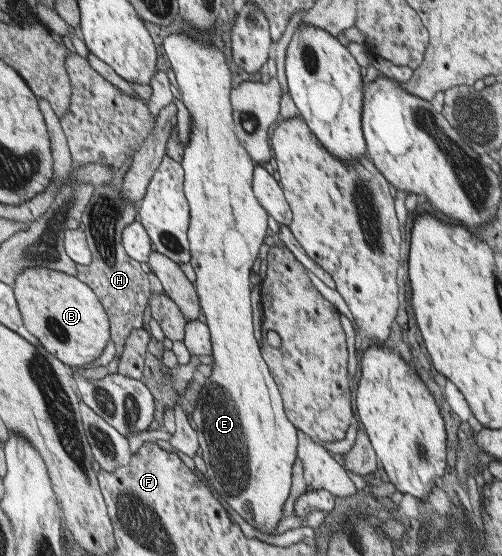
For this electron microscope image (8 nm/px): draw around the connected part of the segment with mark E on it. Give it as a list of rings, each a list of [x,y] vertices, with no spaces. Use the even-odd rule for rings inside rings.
[[[172,34],[172,36],[165,36],[163,41],[163,48],[165,54],[171,64],[171,69],[175,72],[177,77],[177,83],[179,91],[182,95],[182,101],[190,110],[193,115],[193,132],[189,144],[185,147],[185,157],[182,160],[183,167],[185,168],[185,193],[187,200],[190,204],[190,214],[192,216],[191,225],[189,228],[189,241],[191,242],[191,253],[192,260],[191,266],[194,268],[196,274],[195,287],[197,288],[198,294],[200,295],[200,302],[203,308],[203,312],[206,318],[207,325],[210,327],[212,335],[212,350],[213,350],[213,364],[206,368],[206,372],[211,372],[212,375],[204,377],[202,375],[202,384],[194,385],[190,392],[191,400],[186,401],[186,404],[190,408],[194,408],[191,416],[196,424],[196,430],[199,432],[202,458],[207,464],[207,471],[205,473],[206,478],[211,481],[211,485],[214,490],[220,495],[224,502],[239,514],[252,528],[256,528],[264,534],[274,534],[275,525],[278,524],[278,520],[283,517],[282,506],[284,506],[284,500],[290,492],[290,476],[292,476],[292,464],[294,464],[294,458],[296,458],[296,426],[293,425],[288,415],[284,411],[281,394],[274,384],[274,379],[270,376],[264,360],[260,358],[260,352],[258,352],[258,342],[254,338],[254,328],[252,328],[252,310],[250,310],[250,268],[258,256],[258,248],[264,240],[264,234],[266,234],[266,228],[269,226],[268,214],[262,209],[260,202],[253,193],[253,170],[256,162],[252,159],[246,149],[241,146],[241,142],[237,139],[237,134],[233,132],[235,128],[235,116],[233,114],[232,106],[232,76],[230,76],[230,70],[228,70],[228,64],[224,60],[224,54],[211,42],[201,42],[196,38],[190,38],[186,34]]]

